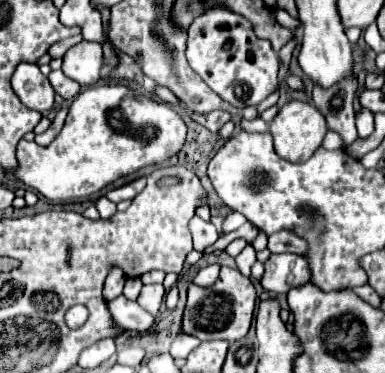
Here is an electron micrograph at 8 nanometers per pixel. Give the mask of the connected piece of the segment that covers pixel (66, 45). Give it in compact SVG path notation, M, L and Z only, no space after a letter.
M78 35L78 37L70 37L70 39L64 39L64 41L58 41L58 43L54 43L50 49L48 49L48 53L50 53L50 57L52 59L58 59L58 57L62 57L72 45L76 45L78 41L80 41L82 37Z

